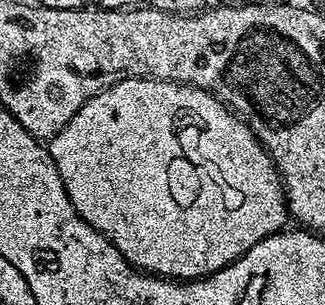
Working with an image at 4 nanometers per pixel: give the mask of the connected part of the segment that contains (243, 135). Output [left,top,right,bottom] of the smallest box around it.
[47,77,286,281]

